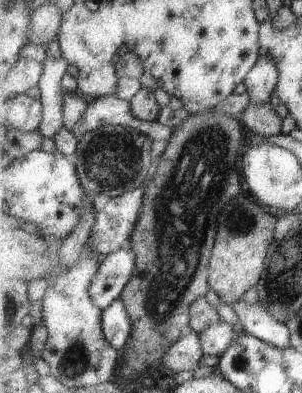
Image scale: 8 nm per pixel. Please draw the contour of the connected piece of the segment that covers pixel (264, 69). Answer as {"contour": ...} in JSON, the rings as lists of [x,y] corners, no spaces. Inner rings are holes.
{"contour":[[[261,54],[254,69],[244,81],[250,101],[257,104],[267,104],[272,99],[278,82],[279,69],[276,60],[264,54]]]}

